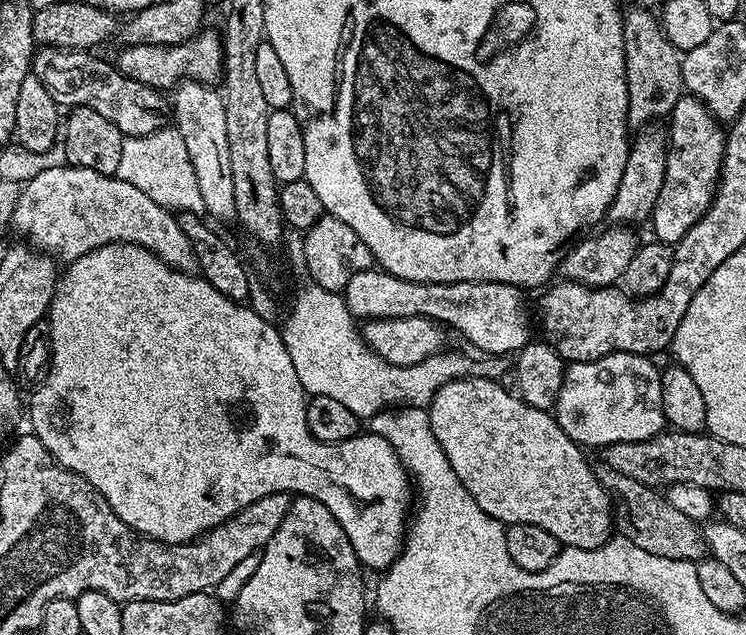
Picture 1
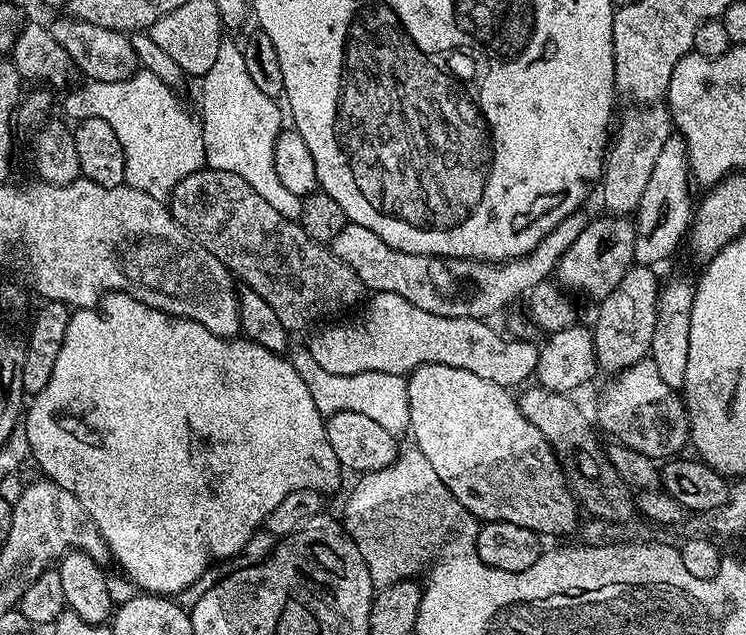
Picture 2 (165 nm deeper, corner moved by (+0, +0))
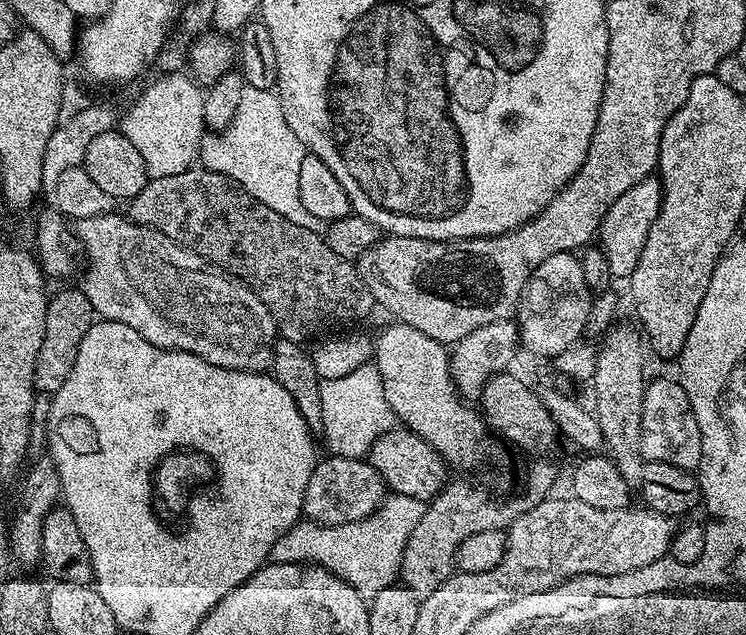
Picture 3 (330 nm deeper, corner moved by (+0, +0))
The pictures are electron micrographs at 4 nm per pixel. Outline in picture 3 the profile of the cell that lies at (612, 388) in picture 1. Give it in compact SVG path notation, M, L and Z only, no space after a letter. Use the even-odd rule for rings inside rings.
M675 379L656 380L644 389L642 402L642 454L645 461L657 460L670 466L678 466L689 470L699 469L702 458L702 430L698 430L698 418L694 418L694 410L690 406L690 398L686 398L686 390Z

